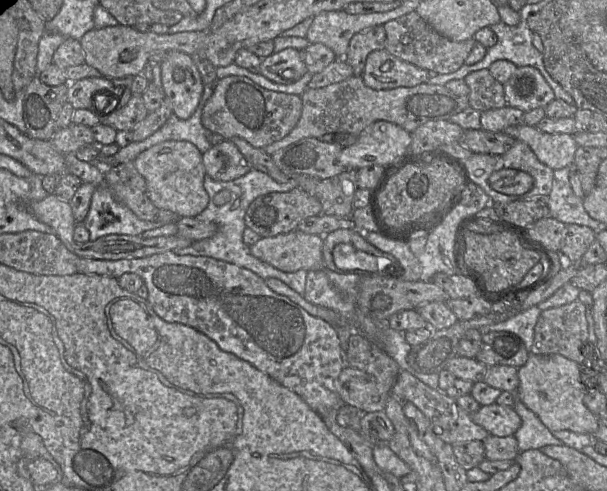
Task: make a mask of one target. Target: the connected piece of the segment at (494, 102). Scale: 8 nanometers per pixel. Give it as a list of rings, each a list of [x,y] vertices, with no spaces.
[[[489,69],[469,73],[464,78],[469,87],[469,106],[480,112],[506,106],[504,84],[498,82]]]

